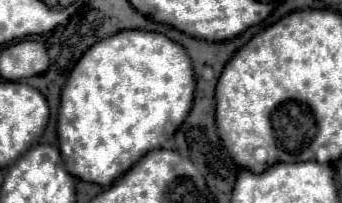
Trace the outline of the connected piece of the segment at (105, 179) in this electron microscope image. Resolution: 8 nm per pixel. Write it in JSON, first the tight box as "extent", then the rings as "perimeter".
{"extent":[57,29,193,187],"perimeter":[[[139,29],[119,31],[111,37],[101,39],[79,59],[61,91],[57,135],[67,171],[73,177],[89,183],[97,183],[103,187],[111,185],[145,153],[159,149],[167,139],[173,137],[173,133],[179,129],[179,125],[191,111],[193,93],[193,63],[179,43],[167,39],[161,33],[149,33]]]}

